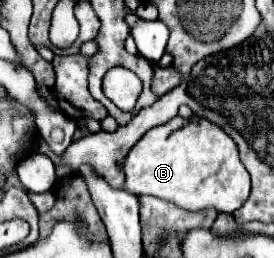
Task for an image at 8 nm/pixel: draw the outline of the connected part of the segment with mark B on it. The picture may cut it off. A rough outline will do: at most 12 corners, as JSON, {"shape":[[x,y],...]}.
{"shape":[[206,118],[152,128],[124,190],[236,212],[250,174]]}

